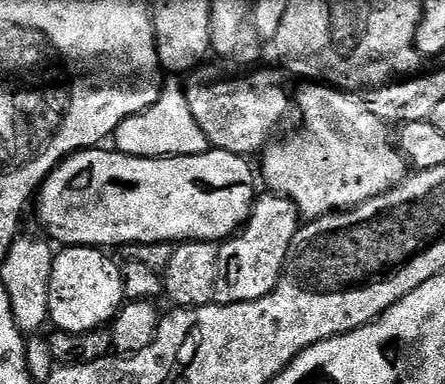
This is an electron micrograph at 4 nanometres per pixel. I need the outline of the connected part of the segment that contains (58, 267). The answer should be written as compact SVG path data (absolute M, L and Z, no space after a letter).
M65 246L54 255L51 290L49 291L49 318L59 332L83 334L96 332L112 325L121 305L126 303L121 277L122 265L112 260L100 248Z

